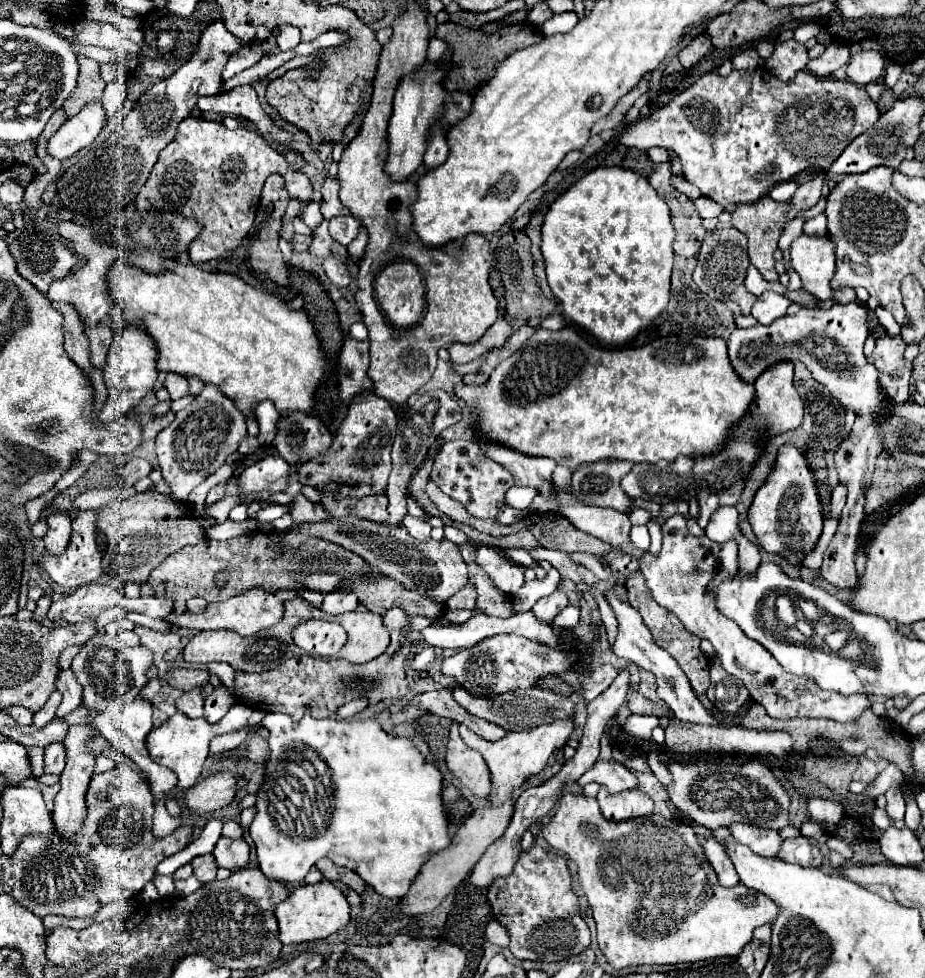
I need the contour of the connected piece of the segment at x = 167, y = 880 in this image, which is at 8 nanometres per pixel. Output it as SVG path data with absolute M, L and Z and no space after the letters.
M157 876L155 878L155 886L159 890L161 896L171 896L173 894L173 878L171 876Z

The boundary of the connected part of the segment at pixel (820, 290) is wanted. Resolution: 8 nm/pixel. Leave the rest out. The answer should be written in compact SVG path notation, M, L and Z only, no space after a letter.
M801 234L791 244L791 266L803 282L803 290L821 302L833 296L829 280L835 274L835 248L829 236Z

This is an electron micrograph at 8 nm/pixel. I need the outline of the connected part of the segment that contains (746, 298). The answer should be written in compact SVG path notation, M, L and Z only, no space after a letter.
M739 286L739 288L731 294L731 300L739 304L743 316L749 316L749 314L751 314L751 306L753 306L753 302L757 300L757 296L753 296L745 286Z

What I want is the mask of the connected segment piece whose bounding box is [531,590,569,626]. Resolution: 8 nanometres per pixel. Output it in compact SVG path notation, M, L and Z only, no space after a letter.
M555 590L551 596L545 596L541 600L537 600L531 608L531 612L537 616L537 620L545 620L545 624L553 624L553 618L569 604L567 594L561 590Z

